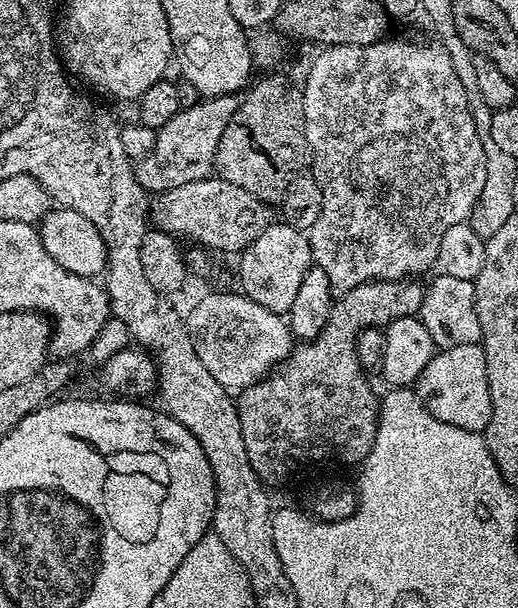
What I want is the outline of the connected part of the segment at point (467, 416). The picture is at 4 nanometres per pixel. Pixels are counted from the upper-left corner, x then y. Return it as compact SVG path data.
M483 344L450 347L433 353L415 383L414 392L434 419L442 419L442 423L450 423L450 427L462 427L462 431L483 434L492 414Z

